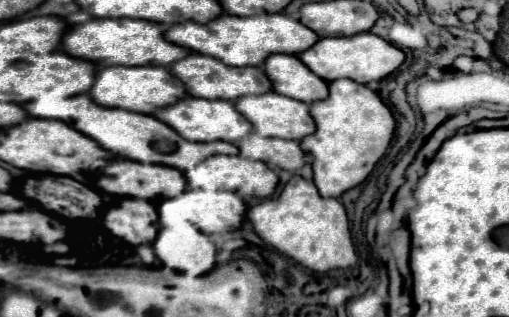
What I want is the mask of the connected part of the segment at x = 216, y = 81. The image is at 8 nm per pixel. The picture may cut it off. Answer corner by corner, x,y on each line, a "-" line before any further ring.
192,53
180,61
174,61
170,69
172,73
176,73
176,77
180,77
180,81
184,81
184,85
188,85
188,93
192,97
236,101
244,95
262,95
272,91
272,81
264,73
264,67
230,67
214,57
200,53

